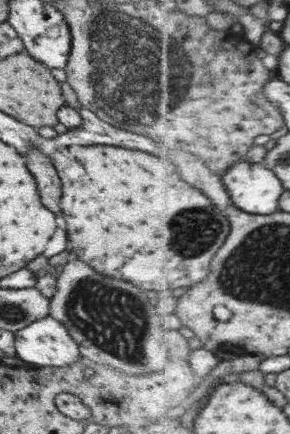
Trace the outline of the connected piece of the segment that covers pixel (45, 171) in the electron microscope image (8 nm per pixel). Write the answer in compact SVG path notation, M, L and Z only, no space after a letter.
M29 150L27 156L27 166L31 170L31 174L37 180L39 186L39 194L41 194L41 202L51 208L57 216L61 216L59 210L59 198L61 198L61 180L53 168L53 162L49 156L41 154L39 150Z

